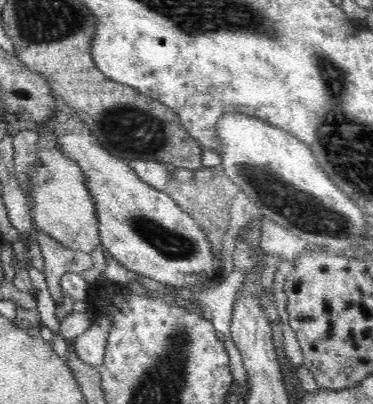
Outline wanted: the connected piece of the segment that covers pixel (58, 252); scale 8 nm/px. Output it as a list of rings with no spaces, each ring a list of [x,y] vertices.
[[[35,229],[32,239],[38,241],[38,245],[42,250],[44,256],[44,275],[48,290],[52,296],[56,307],[62,303],[62,289],[60,288],[61,277],[68,272],[77,272],[82,275],[82,272],[94,268],[94,261],[92,261],[92,254],[84,252],[76,252],[75,250],[68,250],[62,244],[57,243],[54,238],[42,232],[42,230]]]

